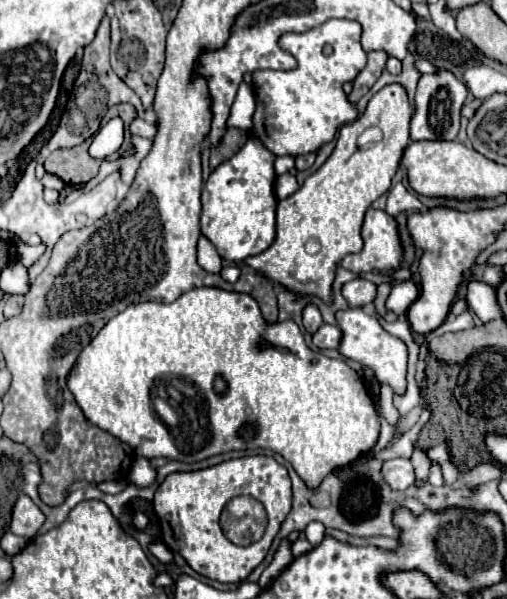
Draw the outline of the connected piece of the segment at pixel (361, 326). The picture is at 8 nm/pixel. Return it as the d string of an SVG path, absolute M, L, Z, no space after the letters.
M347 309L347 311L339 311L337 313L337 325L343 331L343 341L339 345L339 353L347 359L353 359L357 363L361 363L363 367L371 369L375 373L375 379L379 381L379 385L389 385L395 393L403 395L407 391L407 361L409 361L409 353L407 353L407 345L403 339L387 333L379 319L373 315L367 315L363 309Z

